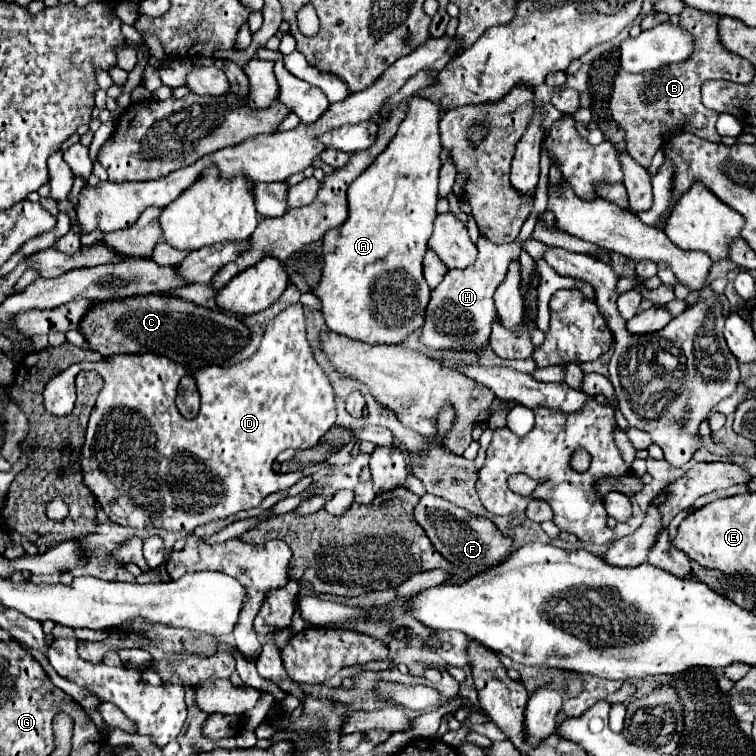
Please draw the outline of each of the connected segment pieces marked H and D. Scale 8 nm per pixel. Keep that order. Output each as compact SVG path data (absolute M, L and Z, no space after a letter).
M544 139L541 142L540 154L540 175L535 194L535 203L528 219L521 227L518 241L511 244L493 244L489 240L479 238L476 246L479 248L477 260L465 268L465 270L449 270L443 278L443 282L431 292L431 302L427 306L425 314L425 324L423 324L423 334L421 342L429 348L455 348L455 350L479 350L485 348L489 342L489 326L493 318L497 316L495 304L493 304L493 294L497 286L501 284L501 278L505 278L505 270L513 258L519 258L521 243L528 239L535 227L538 216L547 207L547 184L550 169L550 158L544 149Z
M299 302L267 322L261 348L255 356L229 368L205 366L195 372L197 390L201 390L201 410L193 420L185 420L175 406L177 386L187 374L187 368L157 354L115 354L99 362L79 362L69 366L65 372L50 378L44 389L44 406L49 413L63 416L72 412L76 400L76 376L87 368L95 368L105 384L91 412L79 466L83 484L91 490L107 518L119 526L189 532L213 520L257 508L269 494L285 492L302 478L300 470L283 475L273 472L275 454L285 448L313 448L335 424L333 388L313 360Z

